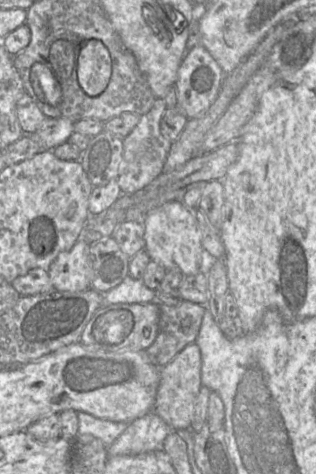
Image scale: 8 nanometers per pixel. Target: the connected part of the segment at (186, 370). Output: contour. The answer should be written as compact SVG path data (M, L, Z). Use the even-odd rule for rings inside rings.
M193 342L187 345L173 360L161 368L154 412L173 431L189 429L194 415L195 401L201 387L201 354L197 344Z

